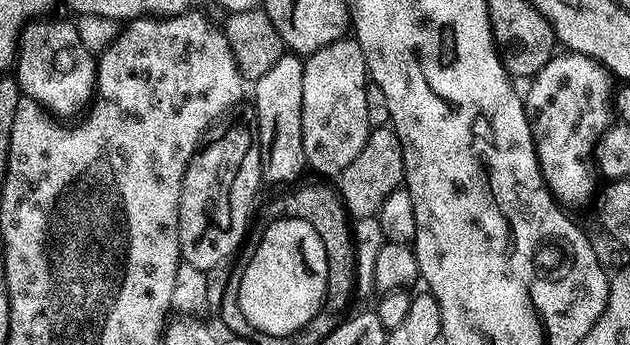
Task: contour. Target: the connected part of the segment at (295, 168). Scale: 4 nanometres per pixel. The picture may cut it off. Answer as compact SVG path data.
M285 53L274 61L274 66L262 77L255 80L256 87L256 127L254 134L260 145L262 156L262 175L265 180L272 183L295 184L303 171L306 171L304 158L304 142L302 141L302 73L304 72L304 59L295 53Z

